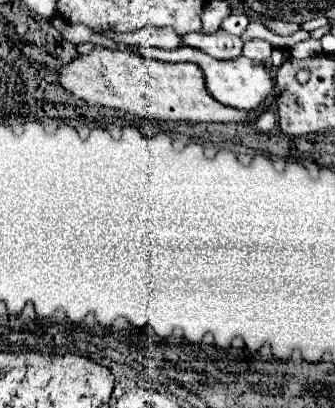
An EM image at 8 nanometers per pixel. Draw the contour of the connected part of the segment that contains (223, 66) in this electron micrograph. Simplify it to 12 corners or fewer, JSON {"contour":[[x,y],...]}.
{"contour":[[194,47],[140,49],[192,61],[222,105],[256,111],[274,95],[268,69],[248,57],[214,59]]}

